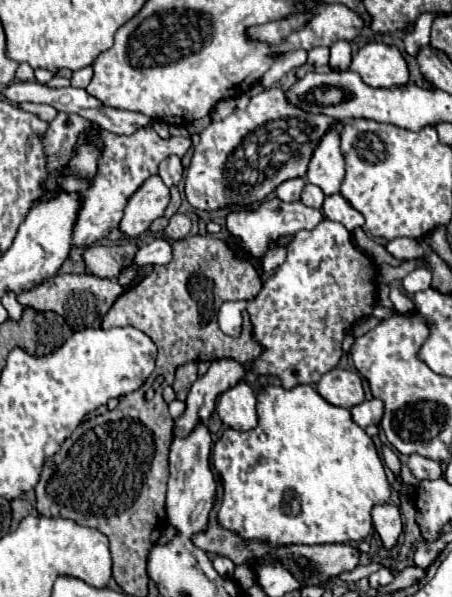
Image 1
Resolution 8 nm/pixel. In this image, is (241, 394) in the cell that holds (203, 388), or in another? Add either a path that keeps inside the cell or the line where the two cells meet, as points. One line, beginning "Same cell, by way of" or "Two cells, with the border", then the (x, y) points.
Two cells, with the border (216, 409), (216, 401), (223, 392), (247, 380)

